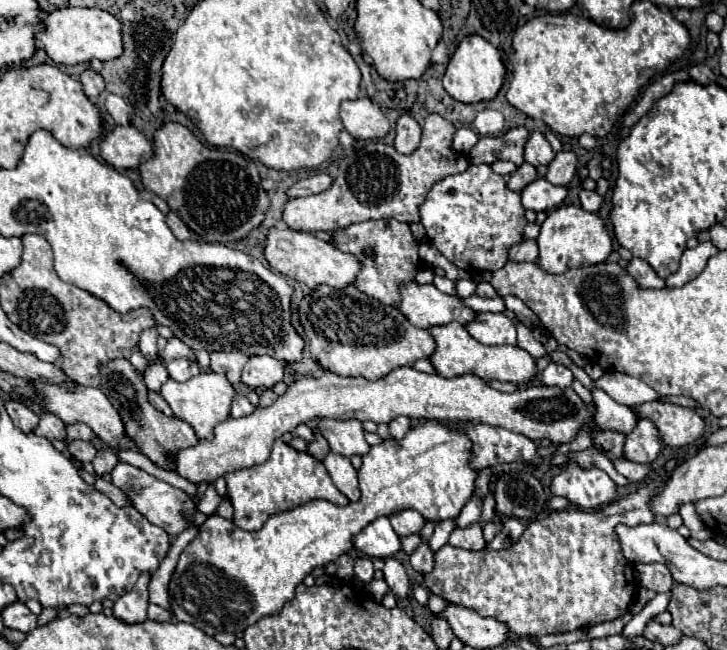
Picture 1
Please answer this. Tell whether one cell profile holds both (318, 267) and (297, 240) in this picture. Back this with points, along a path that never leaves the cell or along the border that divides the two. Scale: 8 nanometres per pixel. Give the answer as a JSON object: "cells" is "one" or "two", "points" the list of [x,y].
{"cells":"one","points":[[311,253]]}

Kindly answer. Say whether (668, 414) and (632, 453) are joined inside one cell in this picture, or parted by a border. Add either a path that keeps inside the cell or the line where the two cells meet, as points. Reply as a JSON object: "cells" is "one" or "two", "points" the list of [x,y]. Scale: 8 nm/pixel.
{"cells":"two","points":[[638,420],[647,418],[653,422],[664,448]]}

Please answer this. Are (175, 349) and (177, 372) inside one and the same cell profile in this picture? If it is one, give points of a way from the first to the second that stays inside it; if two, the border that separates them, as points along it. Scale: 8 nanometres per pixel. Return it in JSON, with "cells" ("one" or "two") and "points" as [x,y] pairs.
{"cells":"two","points":[[165,363],[169,361],[174,361],[175,359],[183,358],[187,359],[187,361],[190,361],[191,363],[198,364]]}

